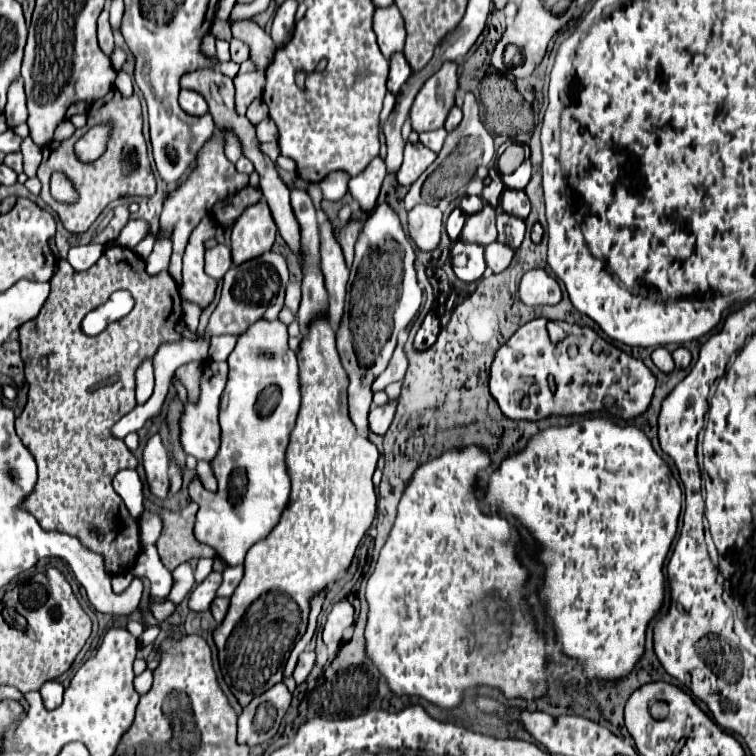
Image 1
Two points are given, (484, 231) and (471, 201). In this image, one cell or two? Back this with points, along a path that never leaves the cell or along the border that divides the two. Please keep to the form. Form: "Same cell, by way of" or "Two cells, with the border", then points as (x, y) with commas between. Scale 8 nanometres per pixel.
Two cells, with the border (467, 215), (475, 214), (476, 212), (482, 210), (482, 208), (484, 207), (484, 203)

